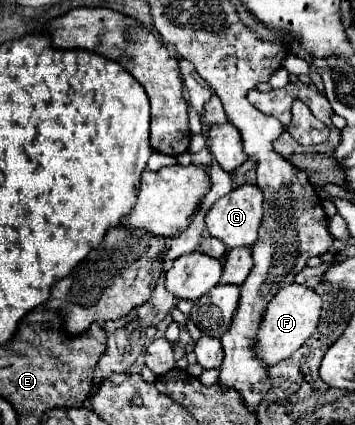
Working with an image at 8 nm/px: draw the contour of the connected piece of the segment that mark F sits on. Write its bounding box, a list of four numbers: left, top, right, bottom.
[252,285,322,367]

